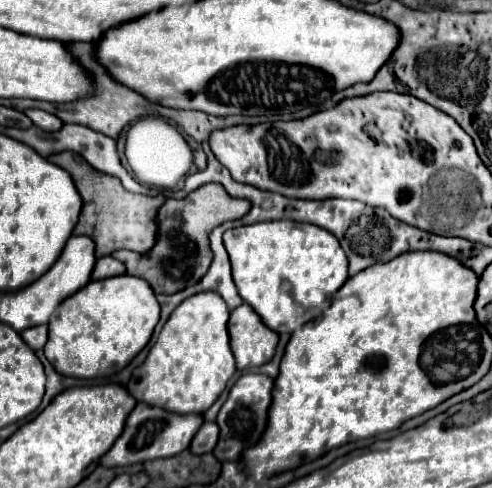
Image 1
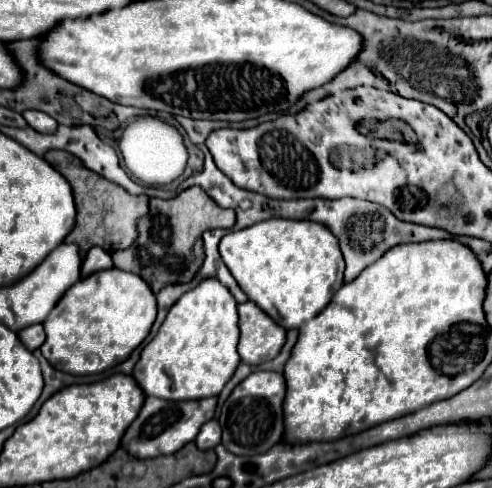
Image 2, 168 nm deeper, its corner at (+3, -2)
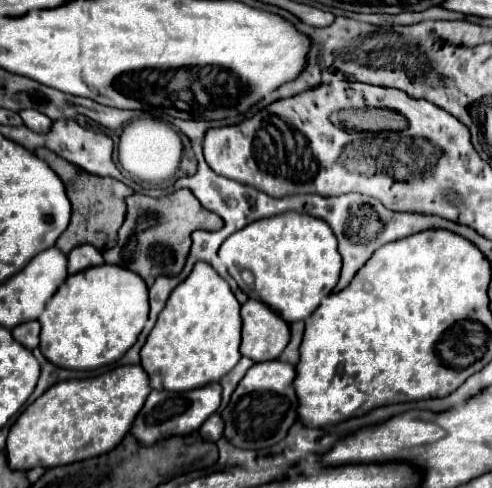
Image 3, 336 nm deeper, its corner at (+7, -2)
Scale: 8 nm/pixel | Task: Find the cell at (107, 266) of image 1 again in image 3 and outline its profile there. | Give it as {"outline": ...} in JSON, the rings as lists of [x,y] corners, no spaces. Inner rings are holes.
{"outline":[[[78,245],[74,247],[68,255],[68,273],[78,273],[78,271],[84,271],[88,267],[94,267],[94,265],[102,265],[104,259],[100,255],[100,251],[92,245]]]}

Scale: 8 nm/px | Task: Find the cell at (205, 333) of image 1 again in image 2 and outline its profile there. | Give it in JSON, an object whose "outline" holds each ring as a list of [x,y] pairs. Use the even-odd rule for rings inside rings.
{"outline":[[[204,279],[198,287],[180,297],[180,301],[176,301],[176,305],[168,311],[158,335],[142,349],[140,361],[134,365],[132,377],[148,397],[160,397],[166,401],[198,401],[206,397],[216,397],[220,395],[222,387],[230,381],[236,367],[240,365],[236,345],[238,345],[236,301],[232,301],[232,295],[224,289],[224,285],[218,279]]]}

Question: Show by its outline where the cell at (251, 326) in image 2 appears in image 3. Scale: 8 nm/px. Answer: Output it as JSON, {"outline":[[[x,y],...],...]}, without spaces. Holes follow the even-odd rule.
{"outline":[[[250,299],[242,305],[240,353],[252,361],[278,359],[290,341],[288,323],[264,303]]]}

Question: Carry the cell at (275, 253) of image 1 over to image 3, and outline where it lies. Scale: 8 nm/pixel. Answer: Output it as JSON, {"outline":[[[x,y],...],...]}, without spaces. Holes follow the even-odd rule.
{"outline":[[[286,211],[268,219],[258,219],[230,235],[218,251],[228,273],[252,299],[266,303],[286,323],[310,317],[320,301],[336,287],[342,267],[336,237],[322,219]]]}

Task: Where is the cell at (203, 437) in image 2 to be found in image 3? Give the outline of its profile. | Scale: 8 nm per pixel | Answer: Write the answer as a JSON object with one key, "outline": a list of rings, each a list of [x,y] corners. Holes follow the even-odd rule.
{"outline":[[[214,413],[212,417],[208,417],[204,421],[204,425],[200,427],[200,435],[206,439],[206,441],[218,441],[224,433],[224,421],[218,413]]]}

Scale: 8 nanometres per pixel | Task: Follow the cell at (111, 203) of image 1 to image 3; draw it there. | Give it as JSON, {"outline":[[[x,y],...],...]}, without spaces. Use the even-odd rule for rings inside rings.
{"outline":[[[40,147],[34,153],[42,161],[46,161],[54,173],[58,173],[58,177],[64,181],[66,195],[72,203],[72,221],[70,221],[68,229],[56,241],[56,247],[62,253],[68,253],[76,245],[84,245],[84,243],[94,245],[98,251],[104,251],[104,249],[112,247],[114,241],[116,241],[116,233],[118,233],[118,229],[124,221],[124,213],[126,213],[126,205],[124,205],[122,197],[128,197],[132,193],[132,189],[118,179],[96,177],[92,173],[84,173],[80,167],[64,161],[62,157],[56,157],[56,153],[52,153],[50,149]]]}

